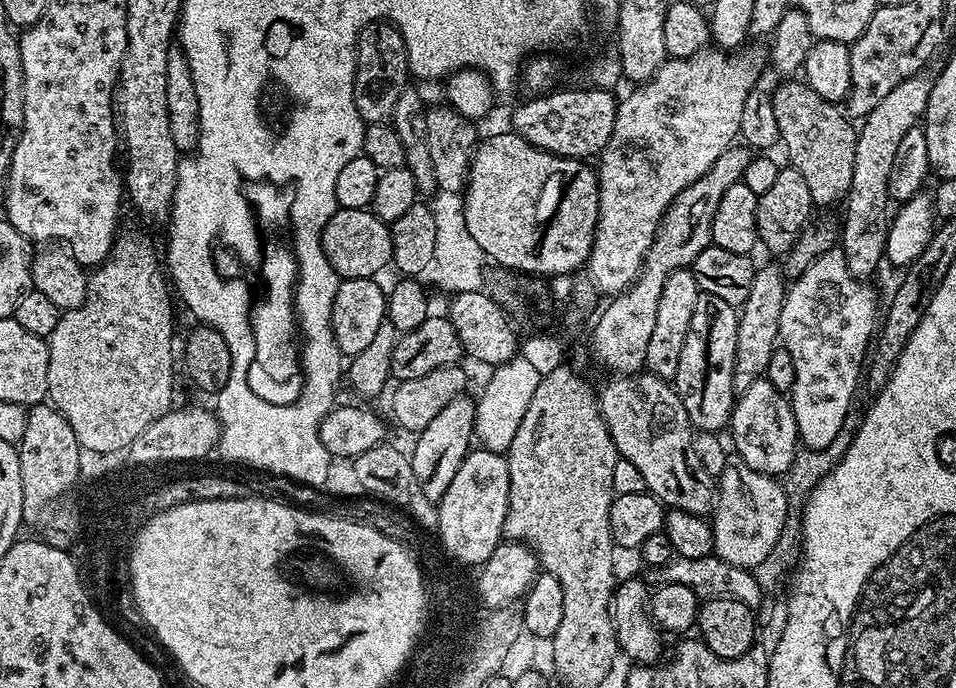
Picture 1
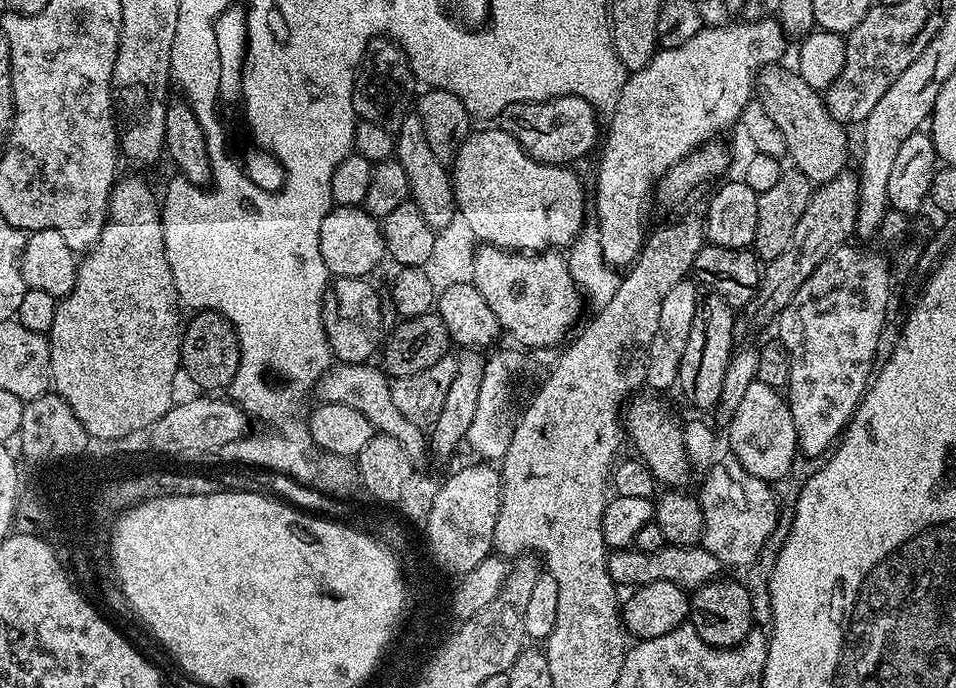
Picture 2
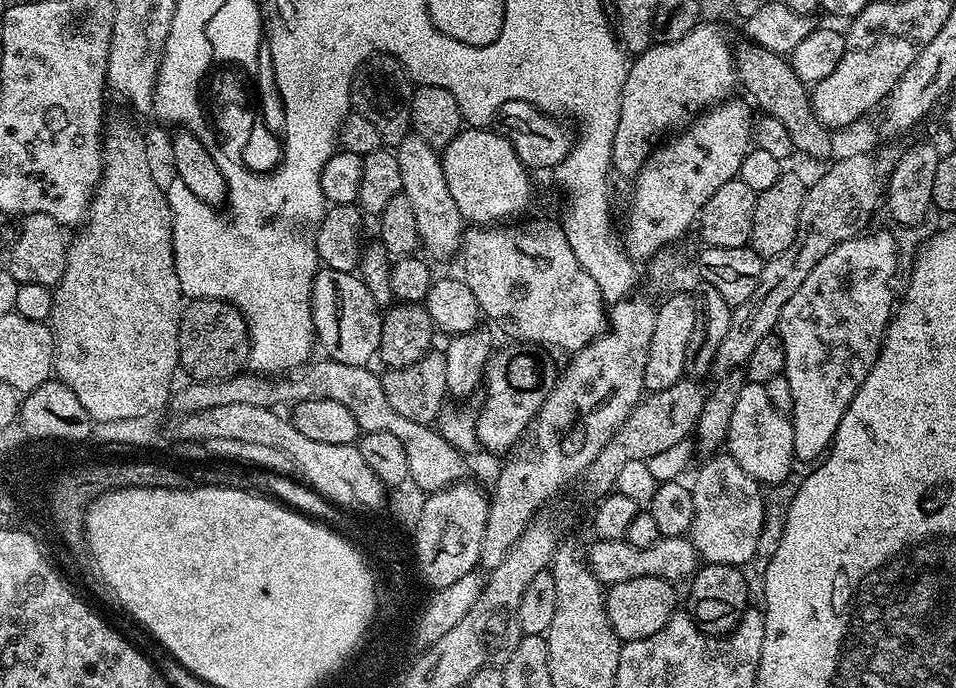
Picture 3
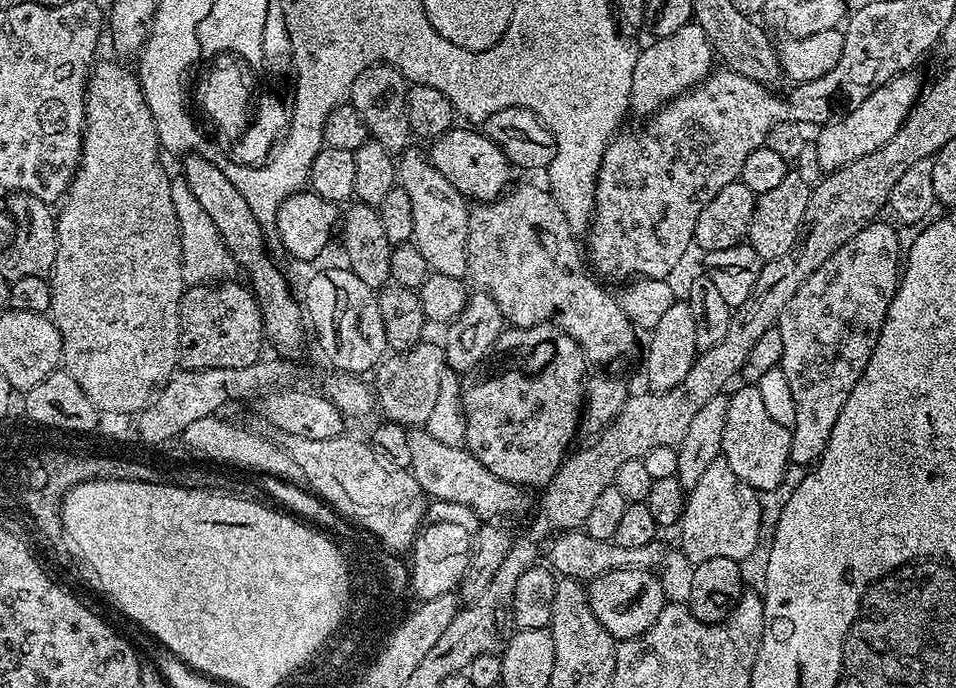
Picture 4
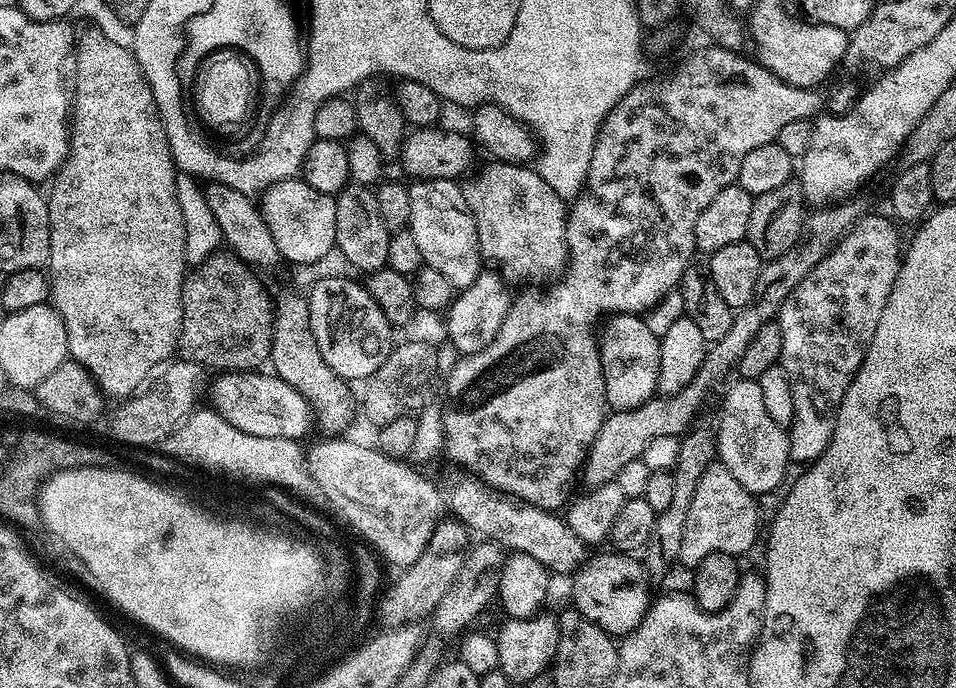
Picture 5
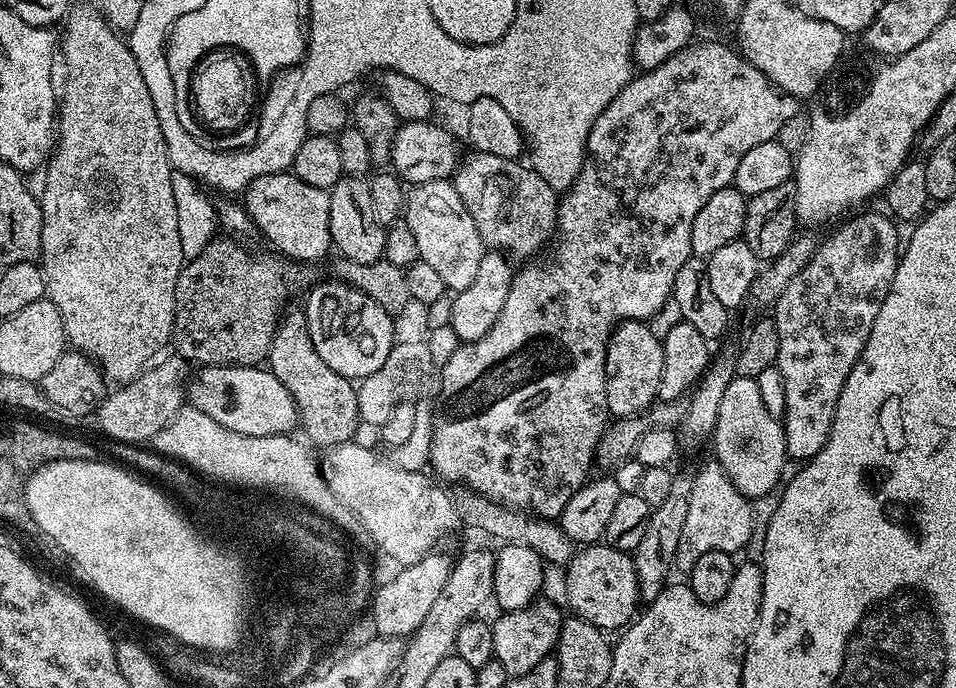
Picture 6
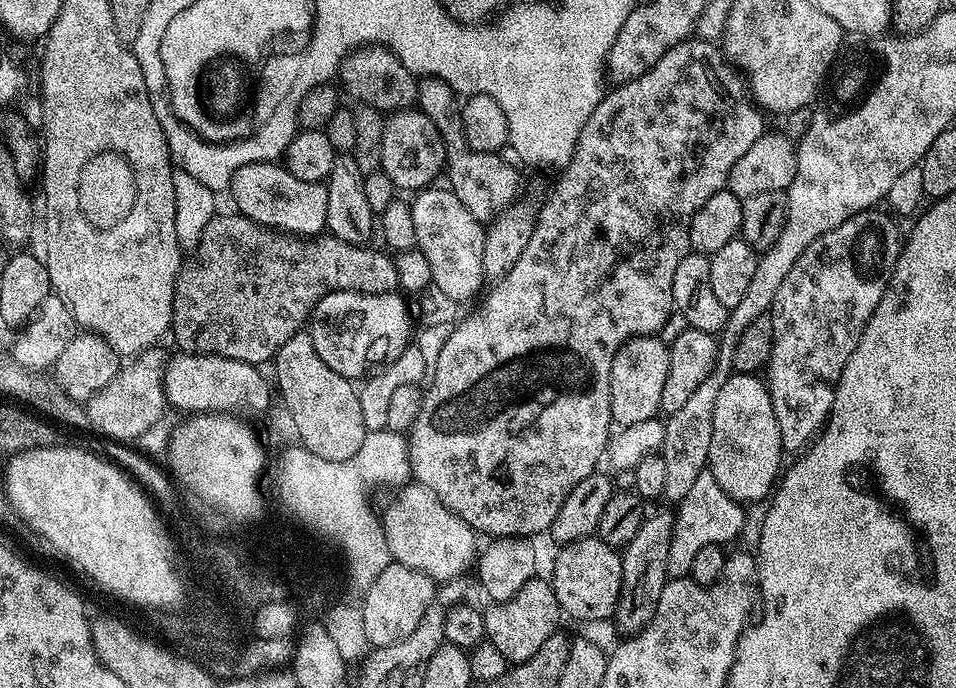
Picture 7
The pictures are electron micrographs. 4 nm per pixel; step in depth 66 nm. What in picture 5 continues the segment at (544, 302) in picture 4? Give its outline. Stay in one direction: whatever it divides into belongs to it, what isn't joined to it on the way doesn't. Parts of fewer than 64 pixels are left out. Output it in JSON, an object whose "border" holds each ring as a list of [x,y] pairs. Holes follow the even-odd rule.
{"border":[[[492,162],[492,165],[481,174],[477,180],[463,185],[464,207],[474,218],[474,226],[478,230],[478,246],[481,257],[488,260],[489,265],[498,266],[498,272],[505,281],[513,280],[516,284],[528,284],[533,280],[540,284],[543,280],[552,282],[565,271],[568,263],[568,238],[566,226],[568,213],[566,202],[550,190],[549,184],[541,178],[535,167],[522,164],[502,164]],[[612,314],[607,317],[604,329],[598,332],[600,369],[604,375],[604,399],[612,410],[636,408],[657,395],[658,358],[660,357],[660,337],[650,330],[647,319],[636,314]]]}

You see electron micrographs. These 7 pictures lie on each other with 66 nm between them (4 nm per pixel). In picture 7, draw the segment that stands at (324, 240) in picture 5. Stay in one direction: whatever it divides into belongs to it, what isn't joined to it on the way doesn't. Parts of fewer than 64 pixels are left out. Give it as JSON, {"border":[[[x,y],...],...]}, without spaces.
{"border":[[[268,161],[266,163],[242,166],[232,175],[231,192],[232,200],[236,203],[235,211],[239,215],[250,218],[256,224],[296,238],[314,238],[325,231],[328,205],[326,184],[322,182],[307,182],[303,181],[302,178],[296,178],[281,163]]]}

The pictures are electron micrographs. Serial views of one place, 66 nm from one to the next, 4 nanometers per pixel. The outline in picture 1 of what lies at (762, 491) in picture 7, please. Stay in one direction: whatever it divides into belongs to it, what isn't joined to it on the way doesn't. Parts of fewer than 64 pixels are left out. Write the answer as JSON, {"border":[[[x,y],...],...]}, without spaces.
{"border":[[[767,378],[750,382],[744,392],[739,393],[736,405],[732,407],[730,433],[731,447],[736,447],[739,459],[750,470],[758,470],[773,478],[783,477],[798,454],[798,437],[796,423],[789,397],[774,390]]]}

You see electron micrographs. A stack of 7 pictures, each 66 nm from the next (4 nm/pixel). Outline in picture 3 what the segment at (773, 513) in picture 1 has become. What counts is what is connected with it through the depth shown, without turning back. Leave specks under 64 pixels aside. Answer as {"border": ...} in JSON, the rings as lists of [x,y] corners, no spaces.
{"border":[[[716,454],[703,463],[696,481],[690,484],[694,498],[692,545],[703,563],[742,566],[756,552],[758,534],[762,534],[764,492],[732,456]]]}

